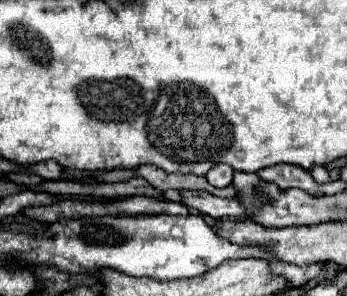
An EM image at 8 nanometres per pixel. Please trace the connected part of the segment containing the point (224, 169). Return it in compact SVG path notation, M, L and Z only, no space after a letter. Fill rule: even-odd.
M216 164L206 174L206 180L212 186L216 186L216 188L226 188L228 184L232 184L232 174L234 174L234 168L232 166L228 166L228 164Z

